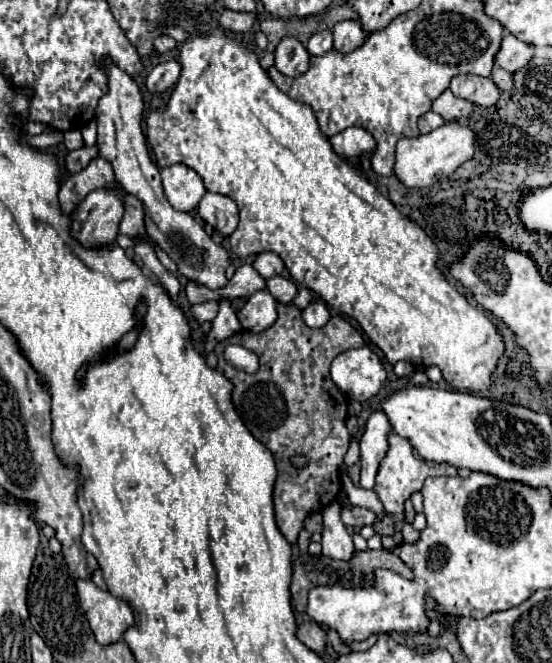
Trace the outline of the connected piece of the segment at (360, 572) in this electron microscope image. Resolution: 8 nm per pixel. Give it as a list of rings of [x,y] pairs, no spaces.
[[[355,550],[355,556],[351,558],[351,562],[343,562],[343,560],[331,560],[329,556],[311,556],[311,554],[299,554],[295,558],[295,572],[293,572],[293,584],[291,584],[291,594],[293,594],[293,606],[297,612],[303,612],[307,606],[307,594],[311,588],[321,586],[321,584],[341,584],[341,586],[369,586],[371,578],[373,578],[373,570],[375,568],[389,568],[395,570],[397,574],[411,578],[411,570],[399,560],[399,556],[387,552],[387,550]]]

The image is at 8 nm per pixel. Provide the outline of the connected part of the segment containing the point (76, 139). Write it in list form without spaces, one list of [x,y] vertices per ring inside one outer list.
[[[71,130],[63,134],[63,144],[67,146],[67,150],[77,150],[83,146],[83,138],[81,138],[81,130]]]

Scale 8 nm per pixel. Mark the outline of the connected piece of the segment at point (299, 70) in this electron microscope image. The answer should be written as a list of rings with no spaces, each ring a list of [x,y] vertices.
[[[297,36],[281,38],[281,42],[275,48],[275,68],[289,78],[305,74],[309,68],[309,58],[311,56],[307,48],[303,46],[303,42],[299,42]]]

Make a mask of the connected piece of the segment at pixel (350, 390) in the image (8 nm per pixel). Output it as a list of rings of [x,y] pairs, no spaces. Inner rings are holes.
[[[361,346],[345,350],[333,360],[331,378],[349,400],[365,402],[379,392],[387,372],[377,352]]]

